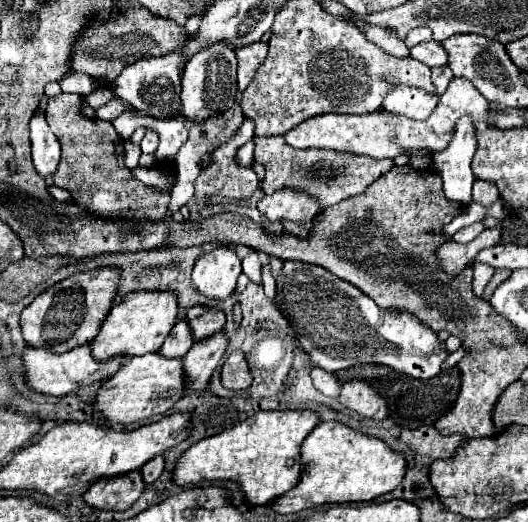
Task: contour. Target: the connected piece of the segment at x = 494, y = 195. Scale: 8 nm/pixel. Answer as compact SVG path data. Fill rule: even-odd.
M475 180L475 184L473 184L473 200L475 202L483 204L485 208L489 208L497 198L499 198L499 190L495 188L495 184Z

